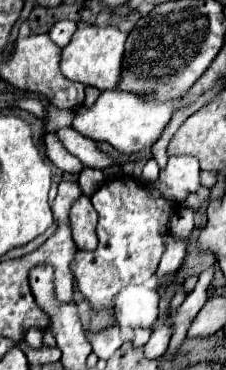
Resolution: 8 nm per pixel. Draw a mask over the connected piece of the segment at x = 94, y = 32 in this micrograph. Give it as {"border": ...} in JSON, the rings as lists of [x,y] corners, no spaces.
{"border":[[[79,26],[73,40],[63,48],[61,56],[61,74],[73,82],[81,82],[83,86],[95,86],[99,90],[115,90],[121,80],[123,68],[123,52],[125,52],[127,34],[117,26]]]}

